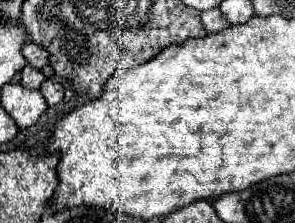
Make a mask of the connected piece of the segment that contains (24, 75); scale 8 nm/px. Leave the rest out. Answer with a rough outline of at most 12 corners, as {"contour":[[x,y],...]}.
{"contour":[[32,65],[20,71],[20,83],[40,89],[46,77]]}

